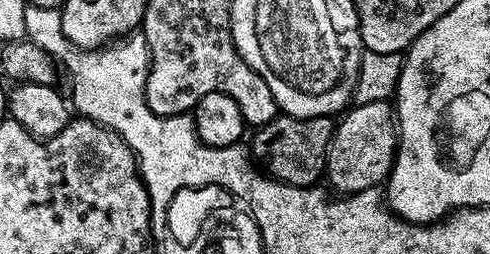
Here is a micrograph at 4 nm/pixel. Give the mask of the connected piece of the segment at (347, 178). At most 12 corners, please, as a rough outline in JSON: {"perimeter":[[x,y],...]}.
{"perimeter":[[393,103],[353,105],[335,123],[327,185],[340,196],[392,173]]}

